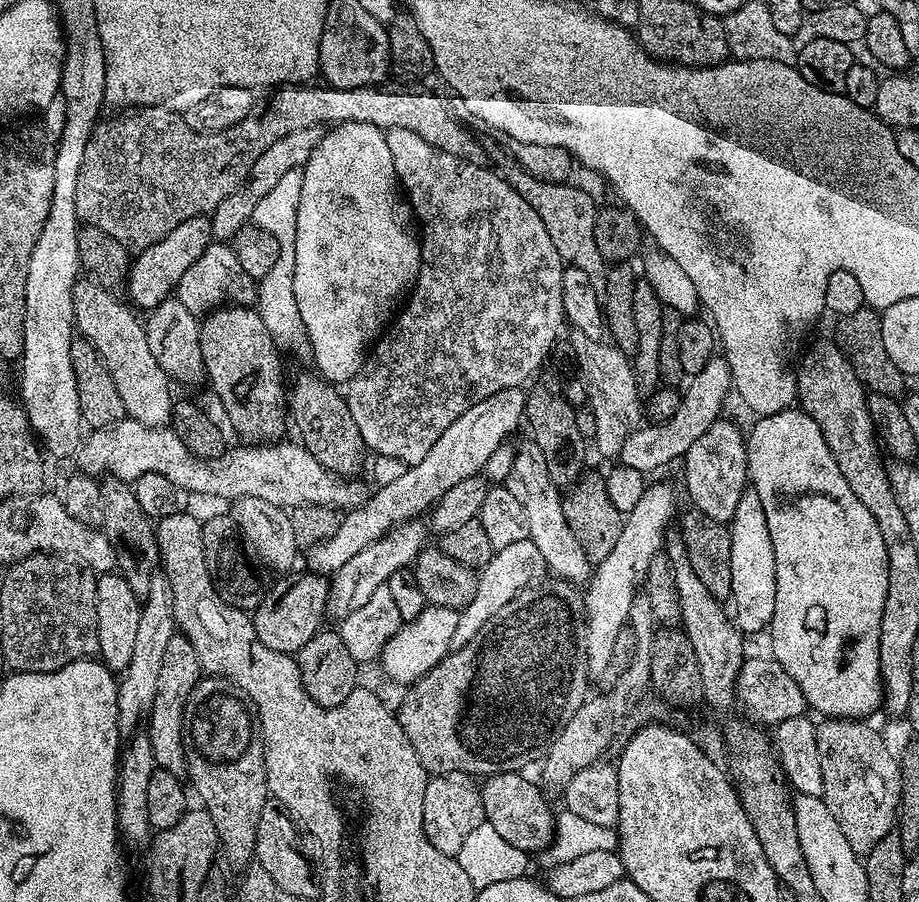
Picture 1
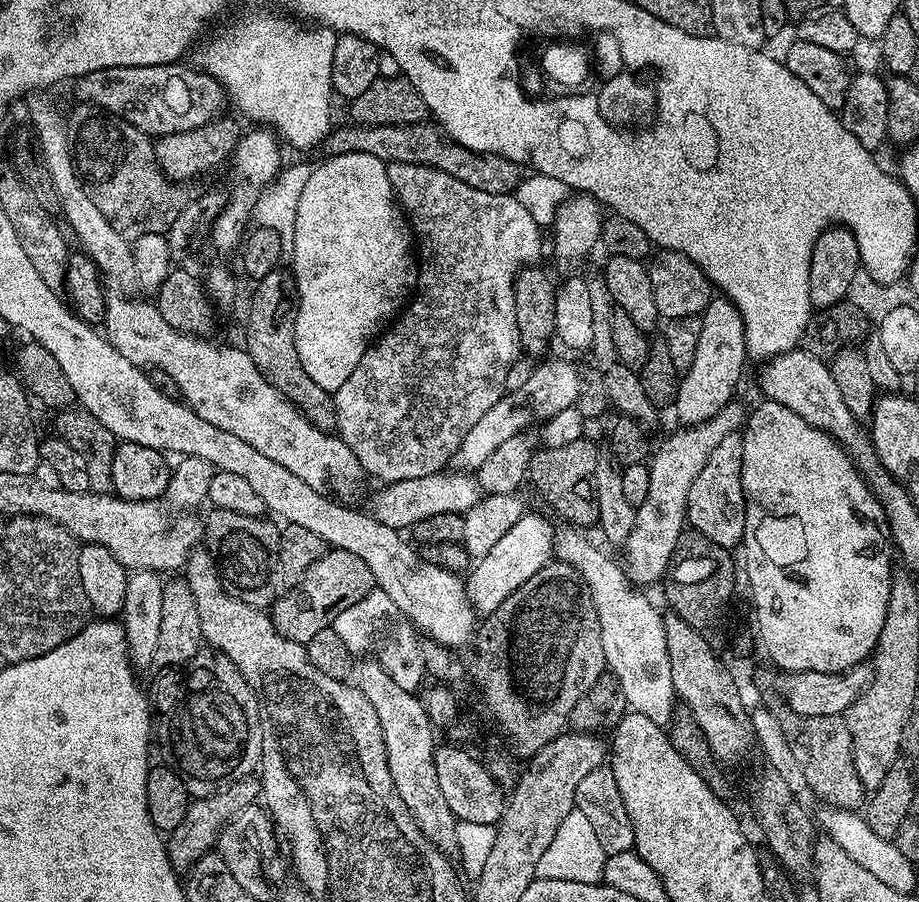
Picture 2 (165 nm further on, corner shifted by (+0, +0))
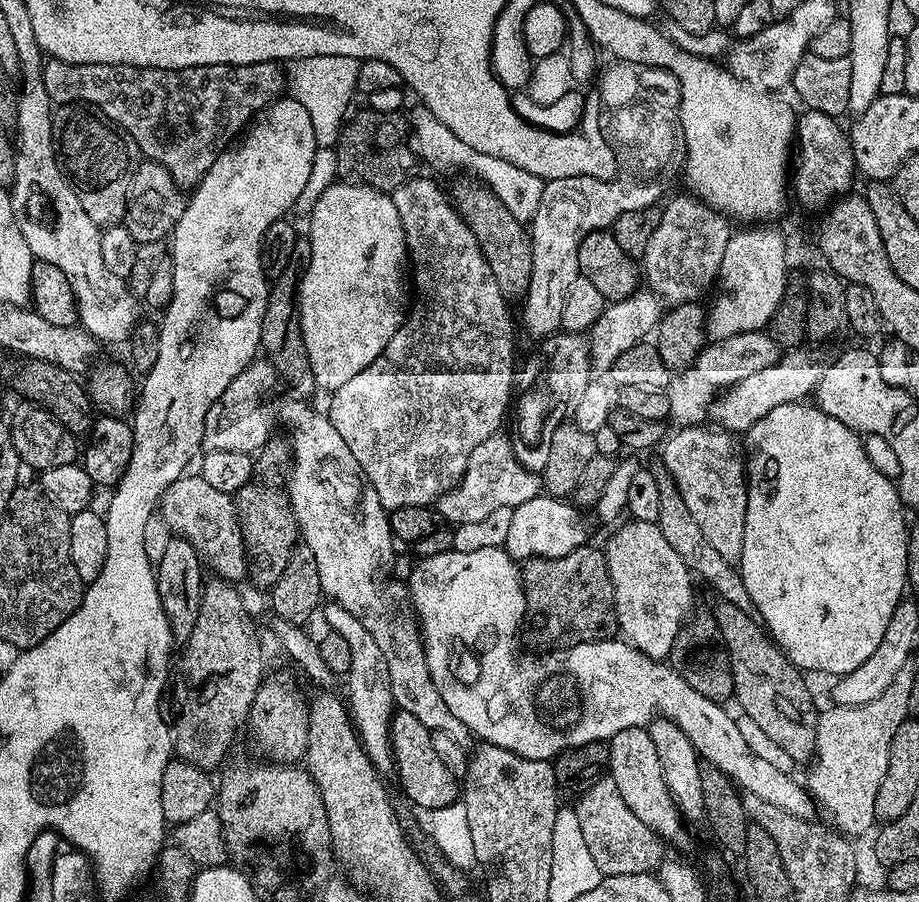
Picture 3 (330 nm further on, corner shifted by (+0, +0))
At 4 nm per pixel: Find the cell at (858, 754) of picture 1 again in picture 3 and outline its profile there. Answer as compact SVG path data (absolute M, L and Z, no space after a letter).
M715 601L710 615L715 618L720 631L719 643L728 653L732 671L732 695L740 703L739 711L754 718L754 723L782 746L797 765L807 765L816 755L816 718L818 707L812 701L805 673L780 651L761 621L749 610L738 610L730 602Z

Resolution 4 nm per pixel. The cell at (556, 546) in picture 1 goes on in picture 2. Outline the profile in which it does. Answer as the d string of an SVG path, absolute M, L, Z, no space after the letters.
M575 527L565 529L561 536L559 533L555 537L554 556L559 563L574 566L588 587L592 604L599 614L605 665L618 678L631 711L646 714L646 718L655 724L667 725L676 711L678 697L670 678L670 654L666 654L662 612L640 593L643 591L634 587L627 571L619 563L616 565L602 549L595 548L586 537L579 536Z

